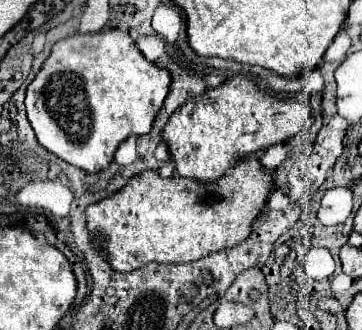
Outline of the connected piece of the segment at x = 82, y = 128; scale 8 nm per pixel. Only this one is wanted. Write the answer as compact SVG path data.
M112 28L94 34L74 34L52 46L52 54L46 58L26 90L26 112L38 142L48 152L88 174L96 174L114 160L114 152L120 142L128 136L142 136L150 132L168 94L168 86L170 74L142 56L128 32Z

